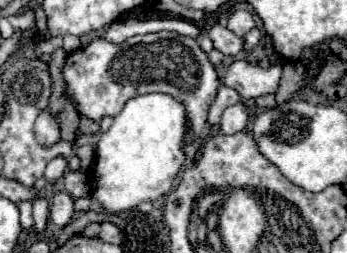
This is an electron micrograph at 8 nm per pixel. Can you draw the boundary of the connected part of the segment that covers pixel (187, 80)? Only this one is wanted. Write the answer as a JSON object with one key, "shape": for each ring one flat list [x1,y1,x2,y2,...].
{"shape":[[174,32,132,36,120,44,96,38,68,54,62,76,66,82,66,98,74,104,76,112,96,122,104,116,114,118,120,114,124,104,136,94,164,92,178,98,188,110,190,132,186,140,194,140,200,134,220,86,218,74,198,42]]}

